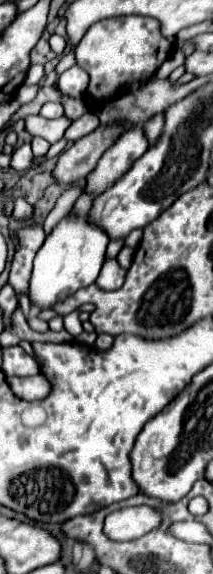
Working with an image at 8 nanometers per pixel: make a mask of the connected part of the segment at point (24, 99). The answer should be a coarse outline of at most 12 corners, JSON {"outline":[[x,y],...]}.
{"outline":[[22,84],[17,90],[17,100],[24,105],[39,91],[39,85]]}

